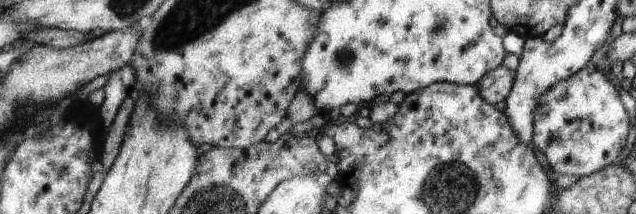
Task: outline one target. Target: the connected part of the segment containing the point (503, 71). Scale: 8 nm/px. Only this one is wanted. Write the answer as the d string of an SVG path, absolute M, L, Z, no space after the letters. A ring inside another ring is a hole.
M499 66L497 70L487 73L479 82L477 82L477 90L480 91L481 98L489 104L503 104L505 98L513 89L513 80L515 80L515 71L509 70L505 66Z

